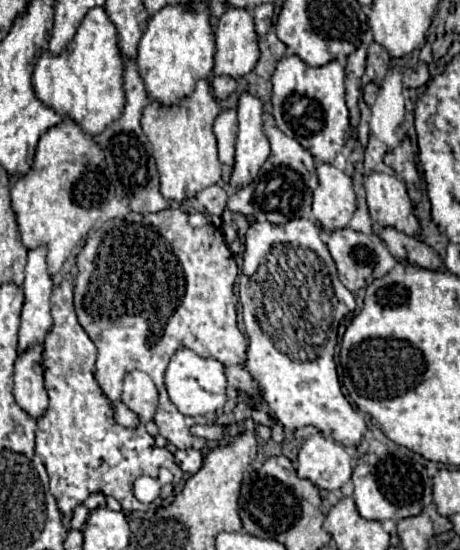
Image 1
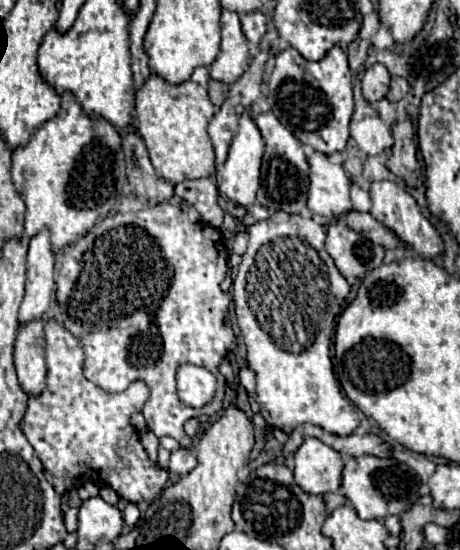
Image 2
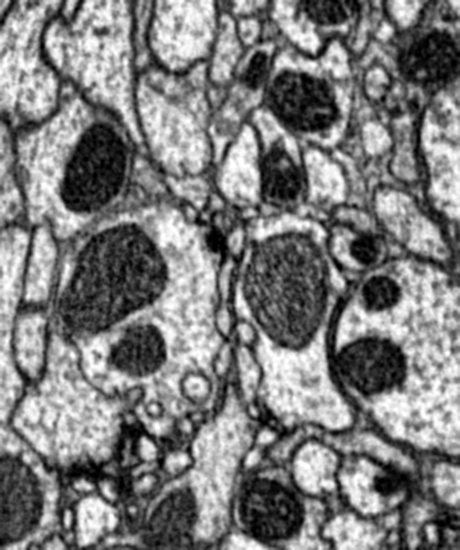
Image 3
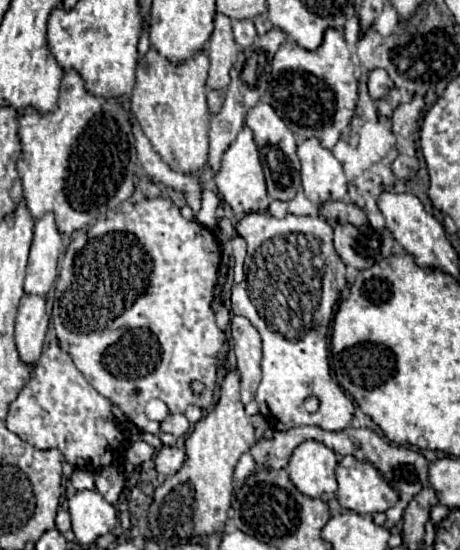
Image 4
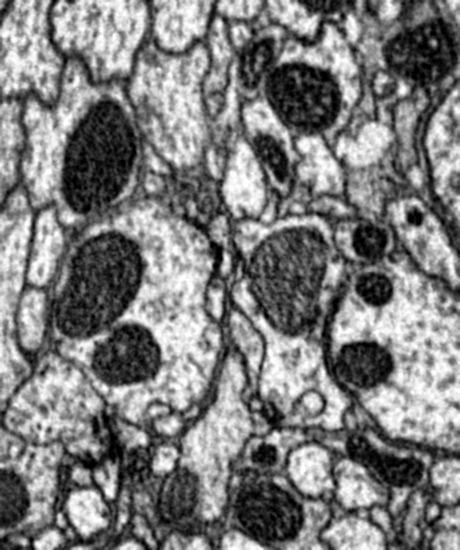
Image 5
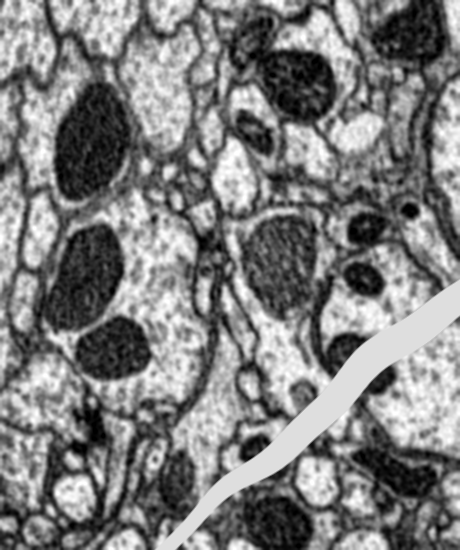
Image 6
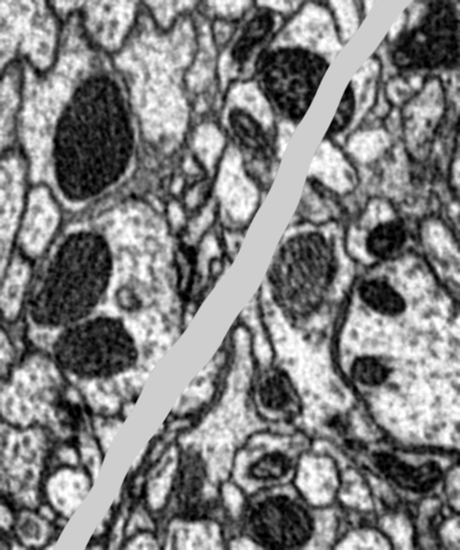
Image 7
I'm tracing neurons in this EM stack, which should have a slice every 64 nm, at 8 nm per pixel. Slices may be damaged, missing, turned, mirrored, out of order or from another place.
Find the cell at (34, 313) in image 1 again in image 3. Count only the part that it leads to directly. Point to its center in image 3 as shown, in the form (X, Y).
(42, 262)

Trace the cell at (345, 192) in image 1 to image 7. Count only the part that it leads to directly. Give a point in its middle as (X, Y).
(320, 161)

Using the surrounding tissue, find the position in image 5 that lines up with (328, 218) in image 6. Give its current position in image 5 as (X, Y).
(335, 226)

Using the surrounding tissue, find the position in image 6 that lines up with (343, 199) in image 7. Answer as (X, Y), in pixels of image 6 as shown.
(325, 183)

